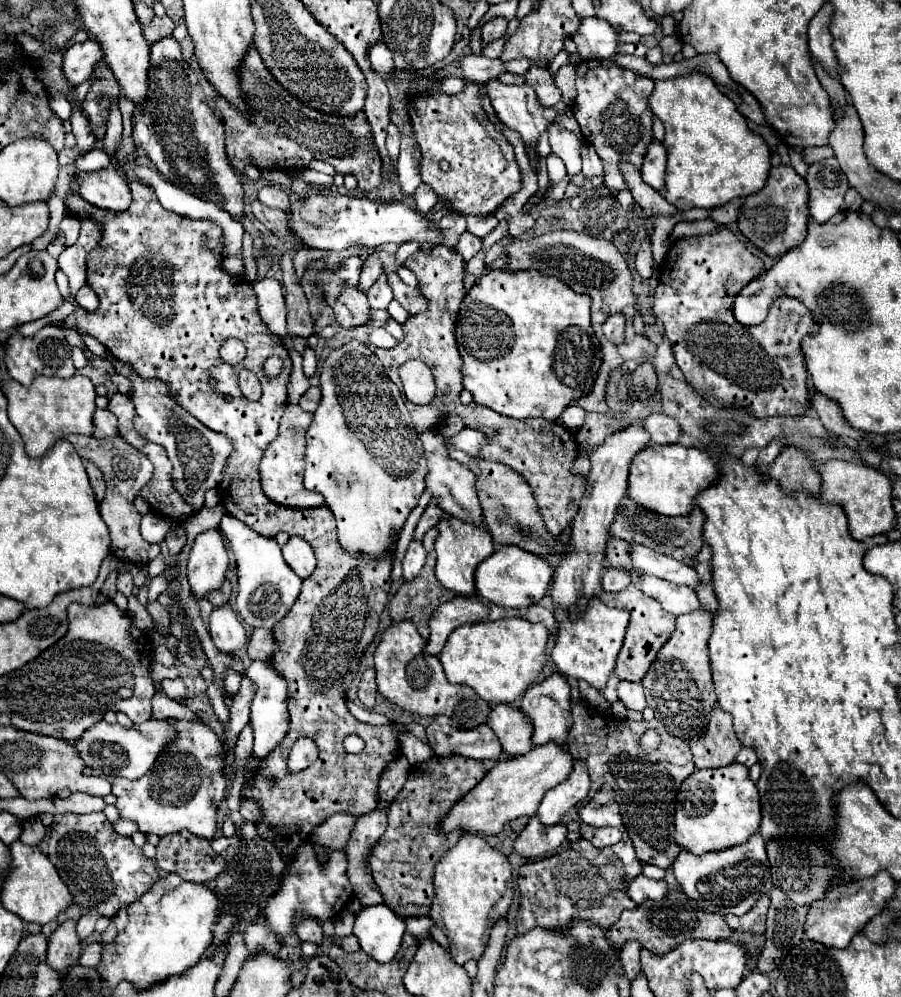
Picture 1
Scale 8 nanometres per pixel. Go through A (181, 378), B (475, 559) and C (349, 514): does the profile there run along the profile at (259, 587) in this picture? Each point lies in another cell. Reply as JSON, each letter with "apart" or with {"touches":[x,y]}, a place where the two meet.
{"A":{"touches":[248,526]},"B":"apart","C":"apart"}

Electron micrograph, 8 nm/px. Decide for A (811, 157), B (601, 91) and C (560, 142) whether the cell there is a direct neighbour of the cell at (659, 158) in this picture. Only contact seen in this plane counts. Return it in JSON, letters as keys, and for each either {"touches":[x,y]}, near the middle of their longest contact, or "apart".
{"A":"apart","B":{"touches":[645,153]},"C":"apart"}

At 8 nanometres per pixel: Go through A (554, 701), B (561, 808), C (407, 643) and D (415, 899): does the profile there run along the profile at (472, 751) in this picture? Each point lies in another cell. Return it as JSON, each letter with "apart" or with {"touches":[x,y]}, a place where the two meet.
{"A":"apart","B":"apart","C":{"touches":[458,728]},"D":{"touches":[463,756]}}

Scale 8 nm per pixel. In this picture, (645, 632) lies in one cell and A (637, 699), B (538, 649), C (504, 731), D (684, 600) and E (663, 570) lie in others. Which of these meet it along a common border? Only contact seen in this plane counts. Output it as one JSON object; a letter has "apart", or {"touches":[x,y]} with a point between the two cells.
{"A":{"touches":[630,681]},"B":"apart","C":"apart","D":{"touches":[656,599]},"E":"apart"}

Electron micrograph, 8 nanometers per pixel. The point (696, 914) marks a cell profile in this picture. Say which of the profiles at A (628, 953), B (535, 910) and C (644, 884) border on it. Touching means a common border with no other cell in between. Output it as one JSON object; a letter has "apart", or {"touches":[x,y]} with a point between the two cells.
{"A":{"touches":[632,940]},"B":{"touches":[620,914]},"C":{"touches":[653,899]}}

